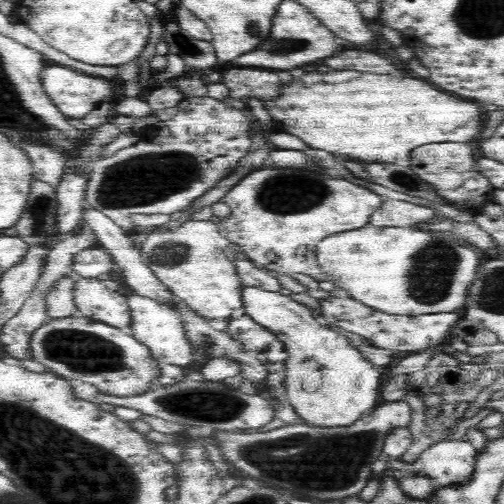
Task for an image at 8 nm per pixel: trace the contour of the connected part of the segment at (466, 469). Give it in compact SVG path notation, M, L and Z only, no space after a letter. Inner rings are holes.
M444 439L429 446L416 462L408 464L391 458L389 470L405 470L438 480L441 486L459 485L472 476L478 450L470 441Z

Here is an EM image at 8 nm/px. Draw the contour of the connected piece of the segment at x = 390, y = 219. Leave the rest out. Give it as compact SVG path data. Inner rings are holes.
M388 200L383 202L380 208L372 214L370 222L374 226L414 226L418 222L428 222L434 218L434 210L426 206L410 204L410 202L400 202L400 200Z

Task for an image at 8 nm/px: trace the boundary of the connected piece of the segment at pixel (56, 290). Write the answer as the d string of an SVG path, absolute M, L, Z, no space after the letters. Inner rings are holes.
M74 273L72 276L58 279L45 294L47 314L52 318L78 317L81 312L76 308L73 296L74 286L81 277Z

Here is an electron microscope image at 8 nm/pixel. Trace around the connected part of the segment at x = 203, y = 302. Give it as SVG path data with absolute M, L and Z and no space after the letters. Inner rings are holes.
M190 219L176 228L149 228L137 245L160 282L205 319L220 318L225 324L234 317L235 310L244 306L241 293L244 284L235 264L225 254L225 249L233 246L233 242L220 234L213 220Z

